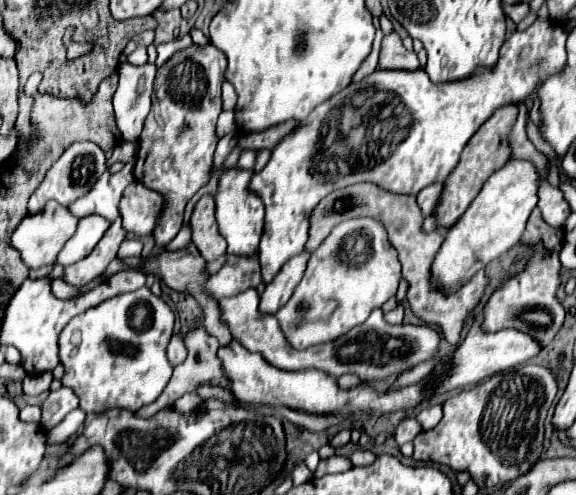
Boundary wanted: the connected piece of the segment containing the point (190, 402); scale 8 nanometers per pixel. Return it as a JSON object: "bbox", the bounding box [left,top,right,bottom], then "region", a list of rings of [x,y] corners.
{"bbox":[173,393,203,413],"region":[[[187,393],[173,403],[173,409],[177,409],[179,413],[189,413],[189,411],[195,411],[197,407],[201,407],[201,403],[203,401],[195,393]]]}

